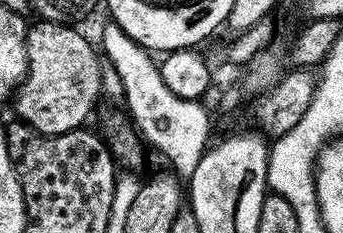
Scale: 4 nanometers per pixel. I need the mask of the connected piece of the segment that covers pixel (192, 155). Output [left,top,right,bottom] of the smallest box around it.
[100,21,210,181]

